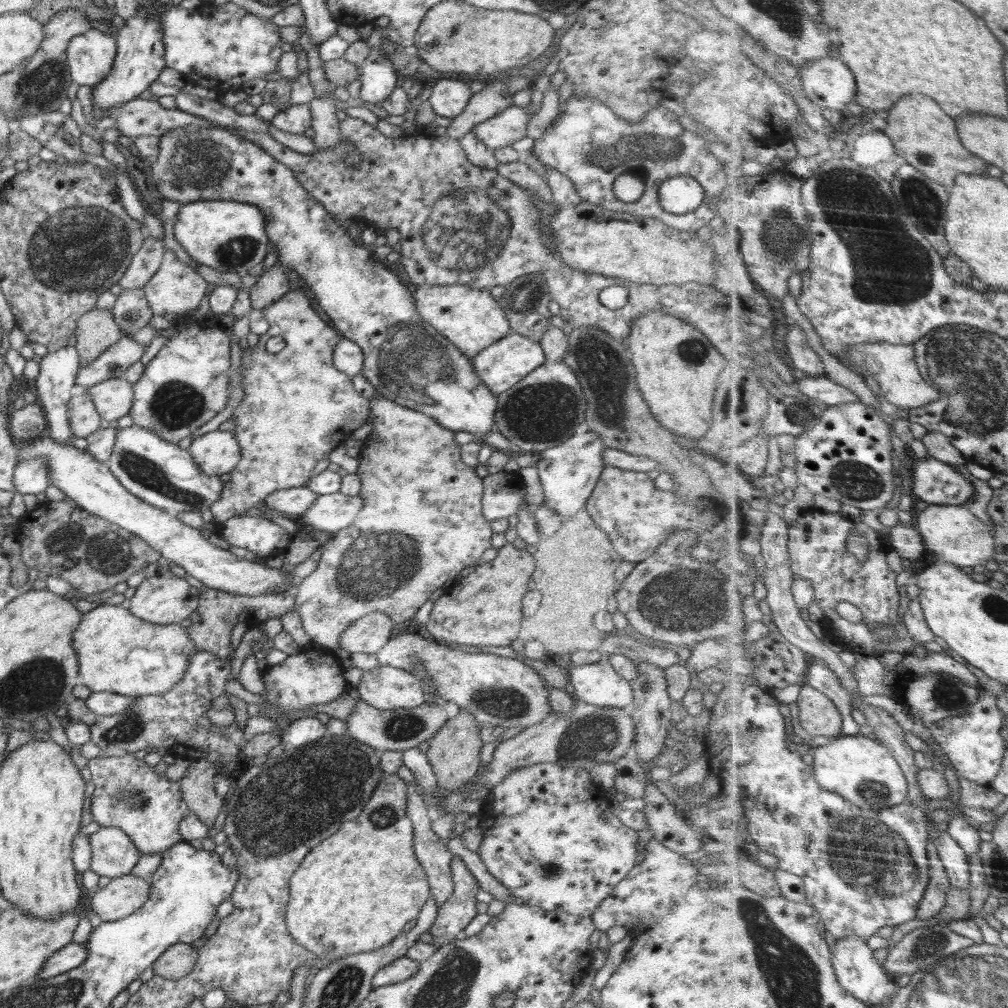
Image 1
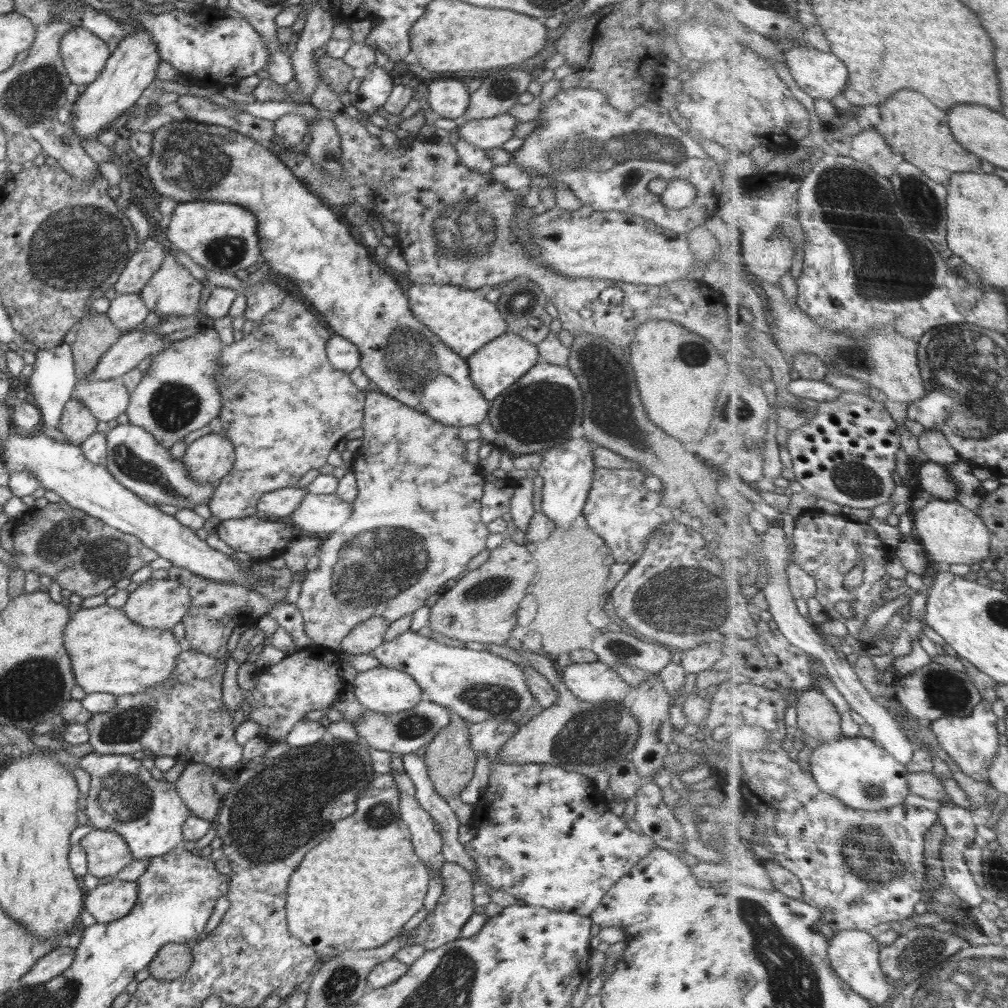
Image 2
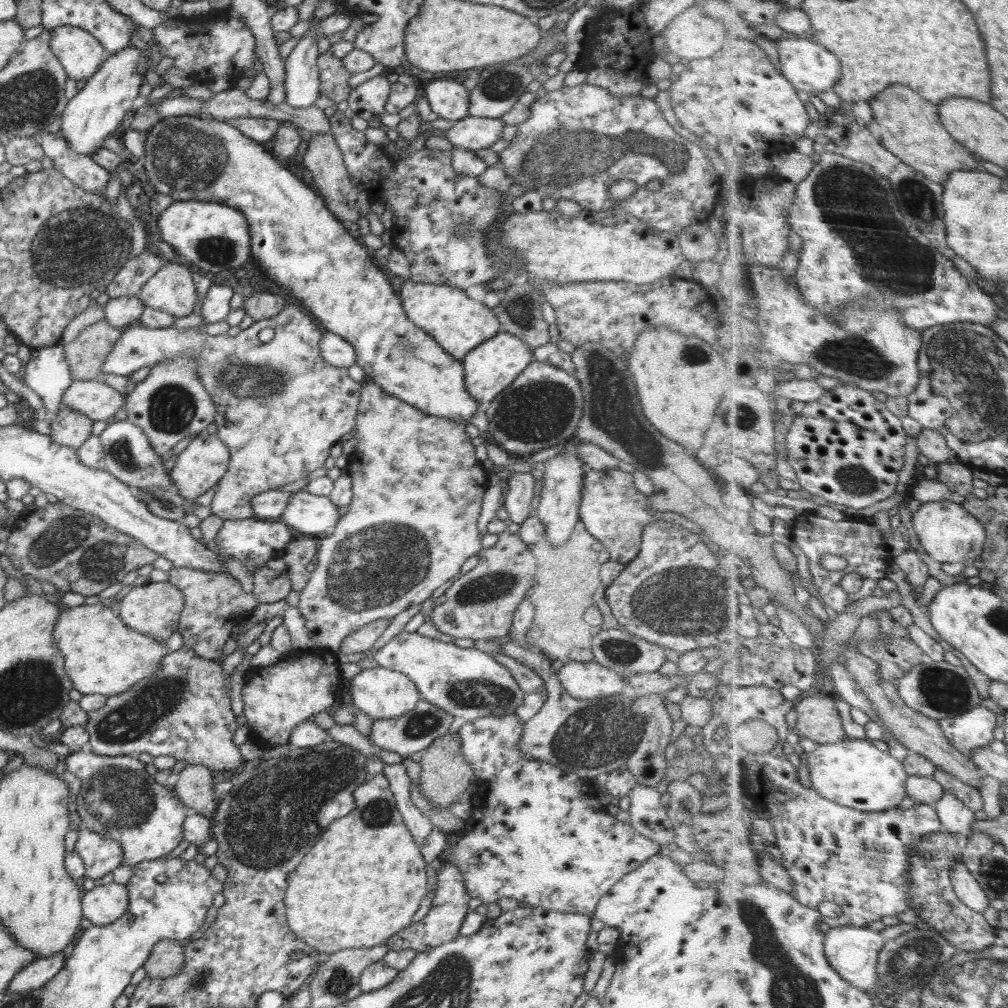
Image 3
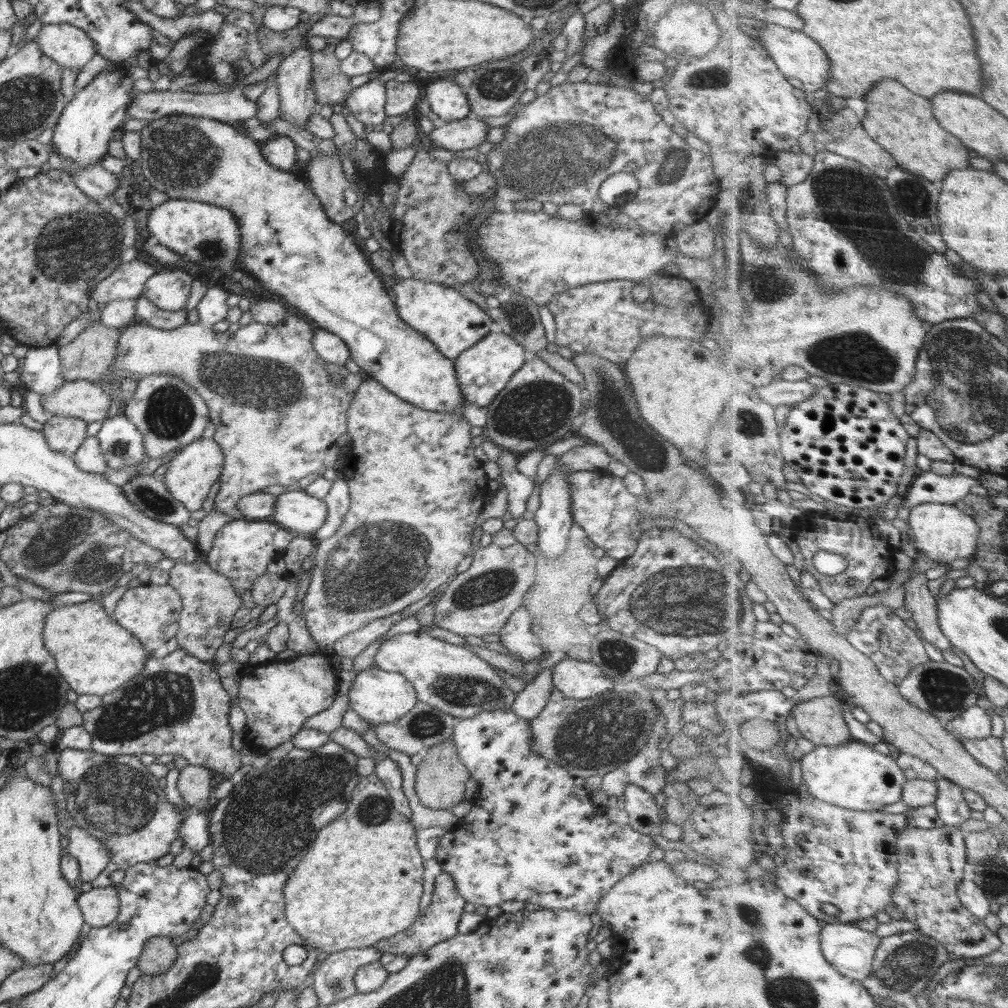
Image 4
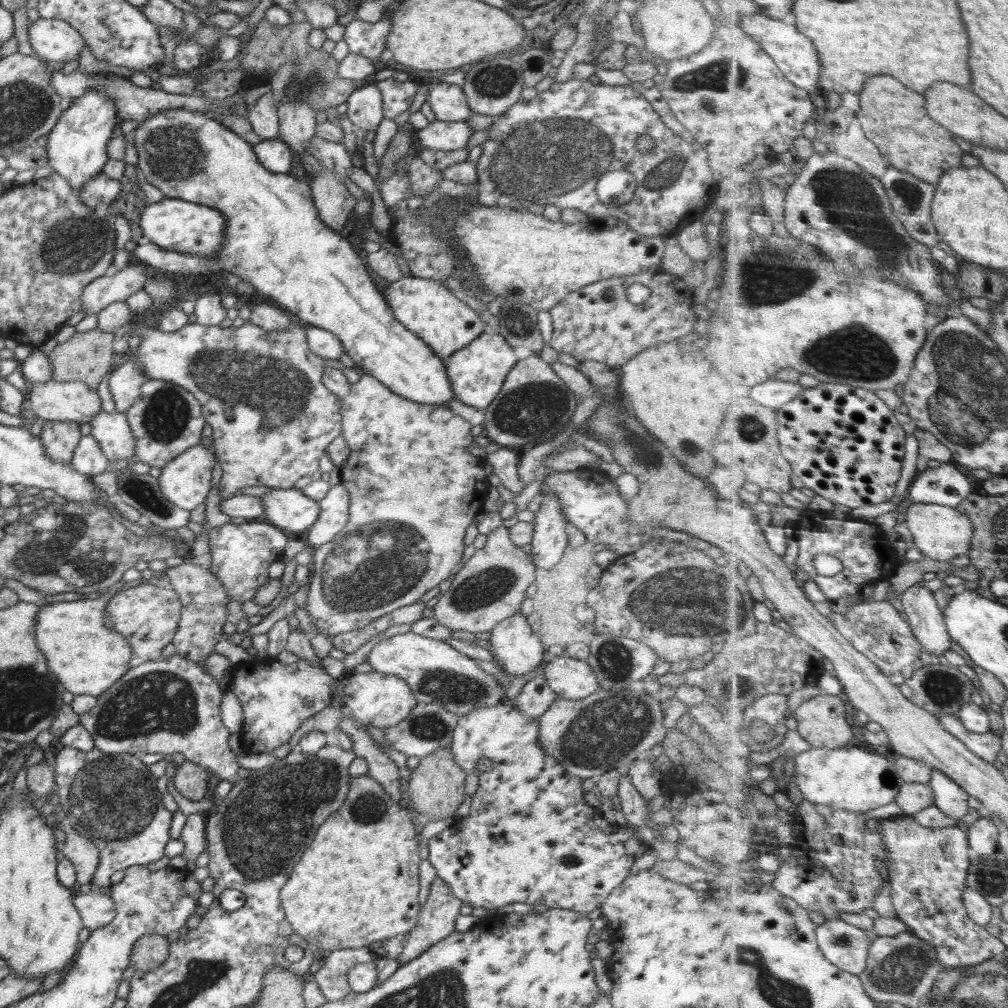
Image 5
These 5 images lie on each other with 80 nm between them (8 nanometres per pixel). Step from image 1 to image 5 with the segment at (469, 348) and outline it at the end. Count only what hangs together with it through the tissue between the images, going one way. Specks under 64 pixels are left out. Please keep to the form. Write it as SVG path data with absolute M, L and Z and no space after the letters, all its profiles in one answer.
M404 275L388 284L388 288L382 292L394 318L410 332L418 335L442 360L448 359L456 350L464 349L480 333L488 330L488 325L470 307L470 302L459 300L438 281Z

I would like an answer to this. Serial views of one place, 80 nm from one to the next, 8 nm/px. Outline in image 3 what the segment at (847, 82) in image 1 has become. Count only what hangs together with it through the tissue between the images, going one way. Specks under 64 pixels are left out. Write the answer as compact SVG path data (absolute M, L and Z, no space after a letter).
M797 35L776 42L783 74L794 83L794 86L797 86L798 90L815 95L834 88L840 82L843 73L841 58L810 36Z

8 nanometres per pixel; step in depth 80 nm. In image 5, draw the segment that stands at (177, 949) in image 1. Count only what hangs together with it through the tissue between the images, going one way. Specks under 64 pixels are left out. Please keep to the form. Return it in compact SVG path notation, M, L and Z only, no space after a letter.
M150 934L141 936L131 952L131 966L140 971L156 970L169 955L166 936Z

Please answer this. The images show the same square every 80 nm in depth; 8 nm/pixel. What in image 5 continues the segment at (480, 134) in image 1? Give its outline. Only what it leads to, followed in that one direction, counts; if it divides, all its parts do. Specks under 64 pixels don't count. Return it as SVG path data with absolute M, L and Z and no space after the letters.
M434 121L417 130L420 146L430 150L452 151L466 148L472 134L467 121L444 122Z

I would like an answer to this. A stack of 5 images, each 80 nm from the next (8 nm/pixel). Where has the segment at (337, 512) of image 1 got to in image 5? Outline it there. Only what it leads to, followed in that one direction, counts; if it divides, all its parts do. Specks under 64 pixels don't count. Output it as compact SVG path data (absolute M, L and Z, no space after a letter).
M271 489L262 496L264 503L263 516L270 524L290 532L304 532L308 530L320 514L318 502L306 497L300 489Z

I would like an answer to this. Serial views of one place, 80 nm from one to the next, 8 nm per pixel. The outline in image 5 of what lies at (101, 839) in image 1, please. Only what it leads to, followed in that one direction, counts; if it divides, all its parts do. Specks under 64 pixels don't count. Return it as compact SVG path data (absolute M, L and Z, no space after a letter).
M65 829L65 833L67 838L62 846L62 852L65 858L73 862L76 880L81 885L91 883L93 874L98 868L98 848L73 829Z

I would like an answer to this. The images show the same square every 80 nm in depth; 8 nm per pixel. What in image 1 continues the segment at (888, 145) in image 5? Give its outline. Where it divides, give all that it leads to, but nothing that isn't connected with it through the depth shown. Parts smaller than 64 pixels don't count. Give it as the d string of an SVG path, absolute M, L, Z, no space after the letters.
M910 94L910 98L902 98L902 102L888 110L885 116L887 127L884 131L894 141L898 154L949 189L956 184L959 174L984 175L990 168L991 162L974 154L962 142L958 119L948 114L934 98Z

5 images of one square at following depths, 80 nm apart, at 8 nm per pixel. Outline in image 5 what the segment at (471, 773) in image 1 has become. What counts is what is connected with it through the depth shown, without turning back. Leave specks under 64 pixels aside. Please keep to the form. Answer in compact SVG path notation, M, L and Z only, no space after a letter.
M443 746L434 753L428 754L420 760L418 767L412 771L413 778L407 788L411 806L430 820L444 820L444 817L453 817L465 797L465 782L467 773L454 761L450 746Z

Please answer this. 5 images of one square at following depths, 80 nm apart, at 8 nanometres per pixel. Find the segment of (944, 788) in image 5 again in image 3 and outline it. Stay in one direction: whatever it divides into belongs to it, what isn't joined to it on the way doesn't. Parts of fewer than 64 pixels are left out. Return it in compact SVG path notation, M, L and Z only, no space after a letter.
M946 791L935 805L945 830L969 838L975 833L973 826L977 821L976 812L968 808L954 792Z

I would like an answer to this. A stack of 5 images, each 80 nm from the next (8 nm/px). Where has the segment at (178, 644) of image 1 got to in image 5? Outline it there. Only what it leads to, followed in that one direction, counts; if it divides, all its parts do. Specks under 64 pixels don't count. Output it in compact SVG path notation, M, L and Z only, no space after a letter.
M120 580L96 599L79 599L45 604L38 609L35 622L37 647L58 676L64 689L73 695L97 697L104 694L126 671L133 650L118 632L104 627L105 606L125 583Z

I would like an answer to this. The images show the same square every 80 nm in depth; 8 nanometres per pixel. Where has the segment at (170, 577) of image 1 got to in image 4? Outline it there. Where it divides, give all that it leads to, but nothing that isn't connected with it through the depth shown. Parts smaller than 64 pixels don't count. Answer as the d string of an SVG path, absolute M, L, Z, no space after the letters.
M153 583L130 587L117 602L115 621L131 632L142 643L144 650L154 653L160 646L175 637L179 614L182 610L181 596L170 586Z

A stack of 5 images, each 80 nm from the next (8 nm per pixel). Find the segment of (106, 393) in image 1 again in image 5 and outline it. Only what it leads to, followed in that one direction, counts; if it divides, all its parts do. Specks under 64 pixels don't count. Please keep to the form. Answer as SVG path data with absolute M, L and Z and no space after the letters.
M48 381L28 389L28 407L44 421L89 422L102 410L96 390L82 381Z

